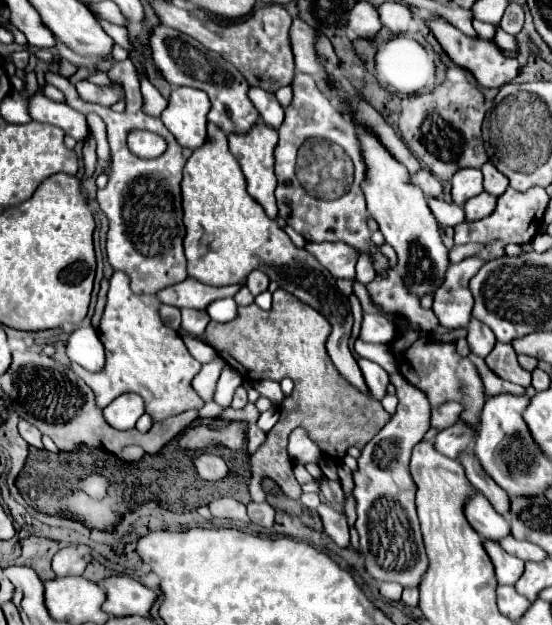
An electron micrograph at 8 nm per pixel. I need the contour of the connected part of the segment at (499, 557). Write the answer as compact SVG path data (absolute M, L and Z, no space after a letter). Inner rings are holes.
M484 540L484 550L494 564L498 584L512 586L520 578L520 574L524 570L524 562L520 558L514 558L512 554L506 554L506 550L502 550L500 542L494 542L494 540Z

